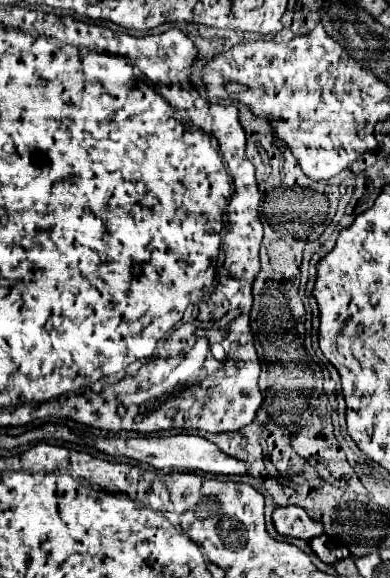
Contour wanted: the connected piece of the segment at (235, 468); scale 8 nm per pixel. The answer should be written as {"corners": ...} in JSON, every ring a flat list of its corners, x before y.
{"corners":[[177,434,177,436,161,436,161,438,145,438,145,436,137,436,137,438,129,438,129,440,121,440,117,436,95,436,95,448,109,454,109,456,125,456,125,458,135,458,139,462,145,462,153,468,173,468,173,470,203,470,203,472,213,472,213,474,223,474,223,476,239,476,239,474,247,474,247,466,237,460,231,458,227,454,223,454,213,442,199,438,199,436,191,436,191,434]]}

